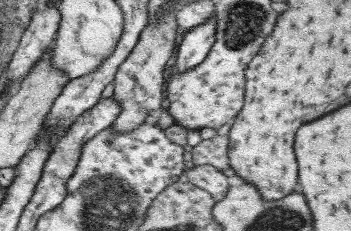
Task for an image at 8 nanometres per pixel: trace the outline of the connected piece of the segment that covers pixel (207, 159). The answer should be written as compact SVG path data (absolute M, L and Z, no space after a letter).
M216 135L197 143L187 155L194 165L210 165L216 170L227 169L227 136Z

